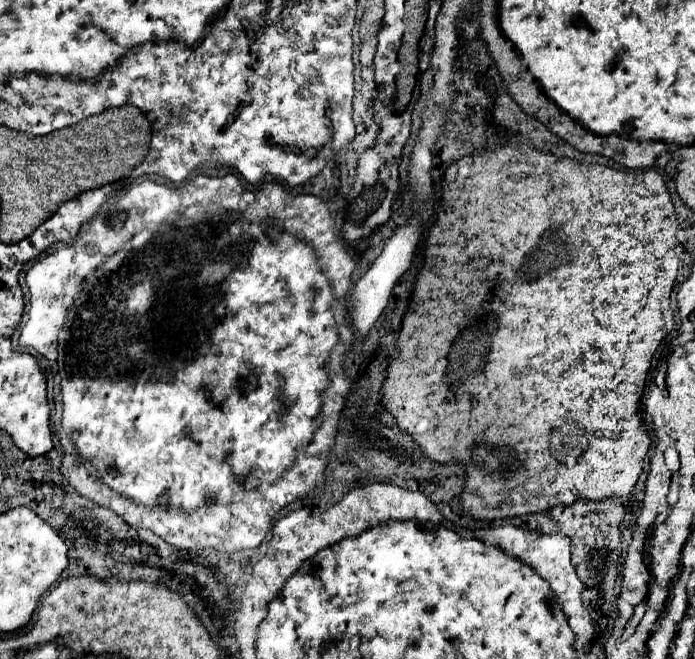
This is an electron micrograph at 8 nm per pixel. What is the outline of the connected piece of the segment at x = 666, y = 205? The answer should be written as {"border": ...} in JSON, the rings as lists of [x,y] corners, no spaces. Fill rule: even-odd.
{"border":[[[504,145],[504,147],[498,147],[498,149],[486,149],[478,155],[466,155],[462,157],[460,161],[452,163],[446,173],[444,173],[444,185],[442,185],[442,199],[440,199],[440,207],[436,211],[436,219],[434,219],[434,225],[428,233],[428,239],[426,239],[426,251],[424,251],[424,267],[422,271],[418,273],[416,277],[416,283],[414,283],[414,295],[412,295],[412,305],[408,305],[404,317],[402,317],[402,329],[398,331],[398,339],[396,339],[396,345],[398,345],[398,355],[390,361],[388,369],[386,369],[386,379],[382,383],[382,405],[384,409],[394,417],[396,425],[406,431],[412,441],[422,449],[424,457],[428,457],[430,461],[434,463],[460,463],[466,469],[466,483],[462,487],[462,493],[460,493],[460,505],[462,505],[462,511],[466,515],[470,515],[472,519],[478,519],[478,521],[494,521],[494,519],[506,519],[506,517],[522,517],[522,515],[528,515],[528,513],[544,513],[556,505],[572,505],[574,501],[578,499],[588,499],[588,501],[602,501],[602,499],[608,499],[608,497],[620,497],[620,499],[628,499],[640,473],[642,473],[642,467],[644,467],[644,457],[650,449],[650,437],[646,433],[646,427],[642,425],[642,419],[640,419],[640,399],[644,395],[644,389],[646,389],[646,377],[648,377],[648,371],[650,371],[650,365],[652,365],[652,357],[658,349],[658,345],[662,343],[662,339],[674,329],[674,311],[670,309],[670,293],[672,293],[672,287],[676,283],[676,271],[678,271],[678,257],[674,253],[674,247],[676,247],[676,229],[678,229],[678,221],[676,221],[676,211],[674,211],[674,203],[664,187],[664,179],[660,173],[656,173],[654,169],[644,169],[644,171],[616,171],[616,169],[610,169],[610,167],[604,167],[604,165],[584,165],[584,163],[578,163],[578,161],[572,161],[568,157],[556,157],[556,155],[546,155],[546,153],[540,153],[536,151],[534,147],[520,147],[520,145]],[[476,445],[488,445],[490,449],[498,451],[498,449],[508,449],[512,453],[512,457],[516,459],[516,463],[512,463],[512,467],[508,469],[522,469],[522,471],[510,471],[510,473],[504,473],[504,471],[496,471],[496,473],[488,473],[480,463],[476,463],[472,459],[472,449]]]}

